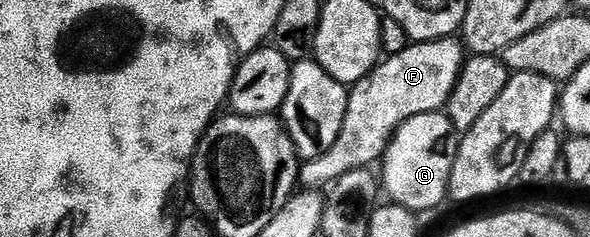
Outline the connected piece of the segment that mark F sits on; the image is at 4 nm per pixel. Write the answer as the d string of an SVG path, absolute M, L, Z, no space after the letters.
M440 41L409 44L405 50L378 62L363 81L352 87L339 140L335 140L335 144L327 147L318 158L300 167L300 185L305 188L328 187L347 172L372 167L372 162L380 163L397 135L398 126L411 120L411 116L444 111L453 89L457 87L463 65L463 58L457 55L456 48L445 45L449 44Z

